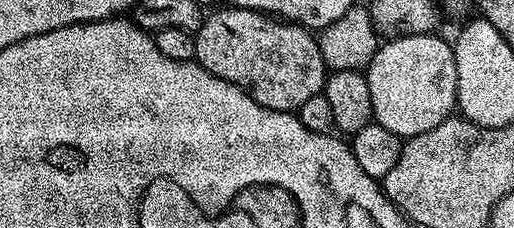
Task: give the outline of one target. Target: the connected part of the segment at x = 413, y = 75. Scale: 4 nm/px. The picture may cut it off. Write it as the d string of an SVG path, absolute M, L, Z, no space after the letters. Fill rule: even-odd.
M438 34L429 35L401 35L391 37L380 46L379 52L373 57L373 61L365 69L367 80L369 81L369 97L373 97L373 113L375 114L374 122L381 124L385 129L389 129L395 135L400 137L410 137L412 135L420 135L429 129L437 129L437 125L441 125L441 121L452 118L453 112L457 107L457 65L455 64L455 48L450 42L447 43L443 39L438 39Z

